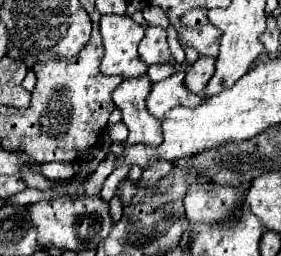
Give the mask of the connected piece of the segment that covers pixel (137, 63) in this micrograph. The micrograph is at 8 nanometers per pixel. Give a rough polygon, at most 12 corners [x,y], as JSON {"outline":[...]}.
{"outline":[[101,16],[105,76],[139,78],[145,30],[129,16]]}

